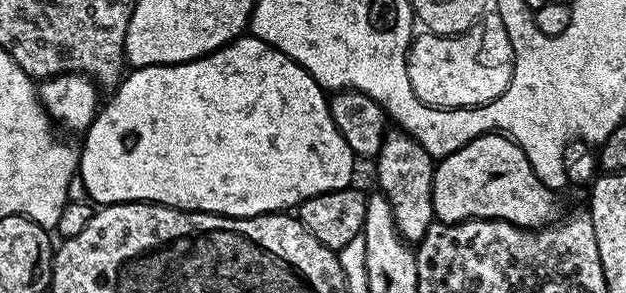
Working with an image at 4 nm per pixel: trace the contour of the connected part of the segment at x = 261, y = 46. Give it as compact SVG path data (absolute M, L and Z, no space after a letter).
M240 35L229 44L222 45L216 53L209 53L206 57L198 57L195 61L186 61L180 65L132 68L112 93L115 94L112 95L111 102L96 112L94 121L85 130L87 142L84 143L83 149L81 145L77 166L78 176L81 181L83 177L83 185L87 188L86 196L96 206L120 205L123 201L154 201L156 205L172 205L175 209L189 209L196 213L219 213L222 217L256 217L262 213L290 210L310 197L334 189L346 189L352 184L351 176L355 173L357 158L349 143L345 143L341 131L337 131L333 123L329 97L325 89L289 55L283 54L279 49L255 36Z

